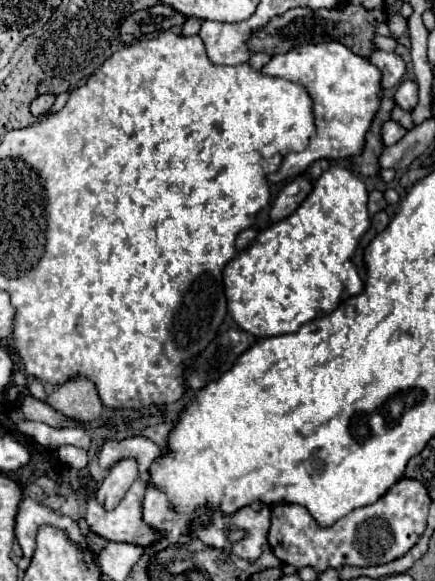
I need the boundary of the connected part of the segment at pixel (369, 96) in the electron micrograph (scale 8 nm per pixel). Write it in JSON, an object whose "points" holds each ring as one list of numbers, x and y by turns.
{"points":[[331,41,319,45,299,45,287,53,273,55,261,73,303,85,313,101,313,119,317,129,315,141,311,141,303,151,287,153,279,169,267,175,271,183,299,177,317,159,345,159,361,153,365,133,379,109,377,95,381,91,381,71,375,65,371,65,365,57,355,55,343,43]]}

